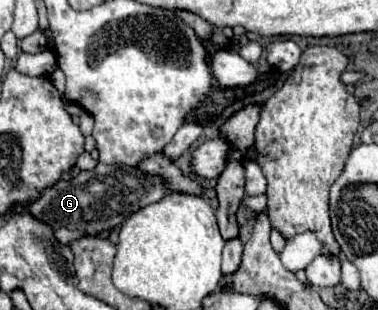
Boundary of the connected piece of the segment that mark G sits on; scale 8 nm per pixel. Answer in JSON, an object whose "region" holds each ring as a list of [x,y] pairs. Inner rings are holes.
{"region":[[[99,163],[93,171],[81,171],[71,181],[59,181],[55,187],[47,189],[29,209],[39,221],[49,223],[55,229],[67,227],[97,233],[107,227],[117,227],[137,209],[159,201],[167,193],[169,189],[159,177],[151,177],[139,169],[129,169],[123,165]]]}

